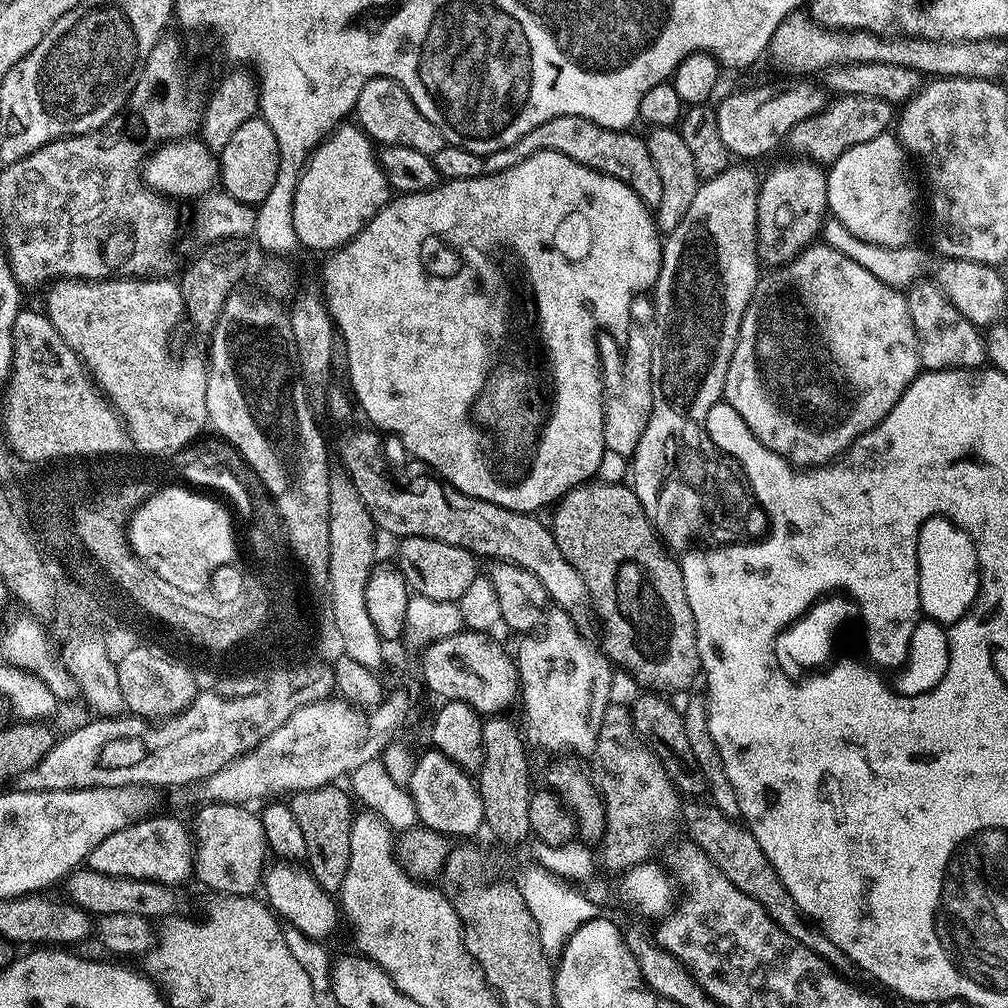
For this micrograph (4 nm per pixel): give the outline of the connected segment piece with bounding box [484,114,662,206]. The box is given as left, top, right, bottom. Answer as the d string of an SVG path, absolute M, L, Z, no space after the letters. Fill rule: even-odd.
M574 114L555 116L530 130L530 134L522 134L518 142L510 142L502 150L494 150L484 157L484 170L489 176L510 170L518 166L526 158L536 152L561 152L566 158L574 158L587 168L604 172L622 181L634 194L638 194L641 202L655 206L662 195L662 183L658 176L658 168L650 156L647 139L643 135L635 136L635 131L623 128L607 128L598 126L598 122L587 120Z

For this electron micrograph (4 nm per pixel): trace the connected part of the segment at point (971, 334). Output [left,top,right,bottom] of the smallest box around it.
[907,283,986,372]

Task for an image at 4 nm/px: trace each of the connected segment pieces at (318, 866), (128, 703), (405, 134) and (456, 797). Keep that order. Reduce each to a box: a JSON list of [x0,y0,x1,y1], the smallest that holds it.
[[290,783,354,894],[118,650,197,722],[354,76,445,157],[407,750,485,836]]

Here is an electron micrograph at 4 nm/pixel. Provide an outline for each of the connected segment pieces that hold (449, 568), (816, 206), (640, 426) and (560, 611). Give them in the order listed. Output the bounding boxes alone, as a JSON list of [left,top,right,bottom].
[[394,536,478,602],[756,158,828,266],[604,294,654,458],[514,606,614,758]]

